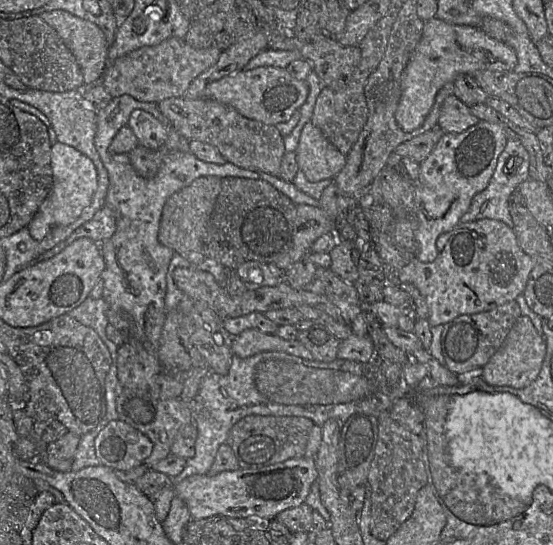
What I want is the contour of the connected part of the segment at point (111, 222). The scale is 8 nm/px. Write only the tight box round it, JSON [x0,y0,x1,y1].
[36,205,116,262]

